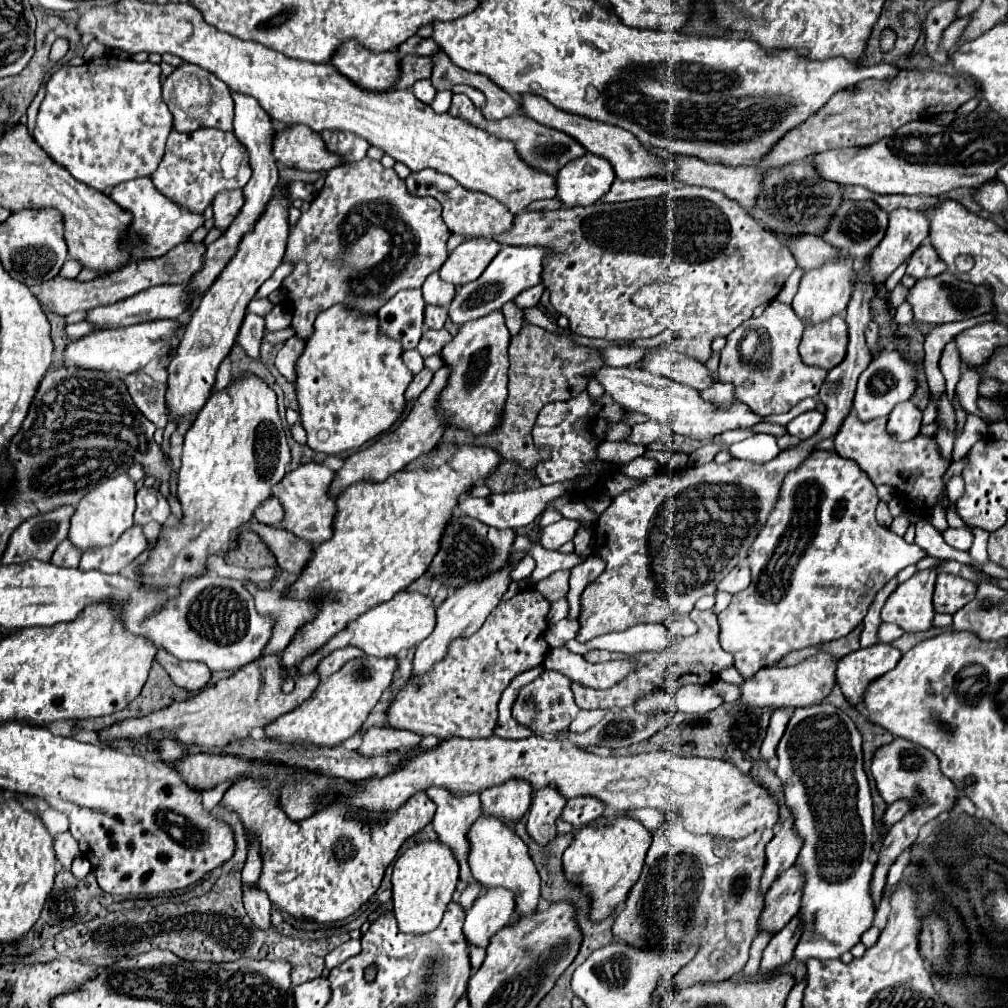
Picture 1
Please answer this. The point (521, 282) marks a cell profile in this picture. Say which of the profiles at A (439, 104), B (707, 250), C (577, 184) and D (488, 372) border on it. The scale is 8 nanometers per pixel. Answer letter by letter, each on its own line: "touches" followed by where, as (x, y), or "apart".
A: apart
B: touches (531, 246)
C: apart
D: touches (480, 317)

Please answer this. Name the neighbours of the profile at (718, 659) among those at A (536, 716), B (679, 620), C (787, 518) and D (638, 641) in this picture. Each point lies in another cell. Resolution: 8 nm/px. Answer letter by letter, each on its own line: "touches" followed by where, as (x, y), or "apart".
A: touches (574, 697)
B: touches (692, 633)
C: touches (719, 642)
D: touches (629, 653)

